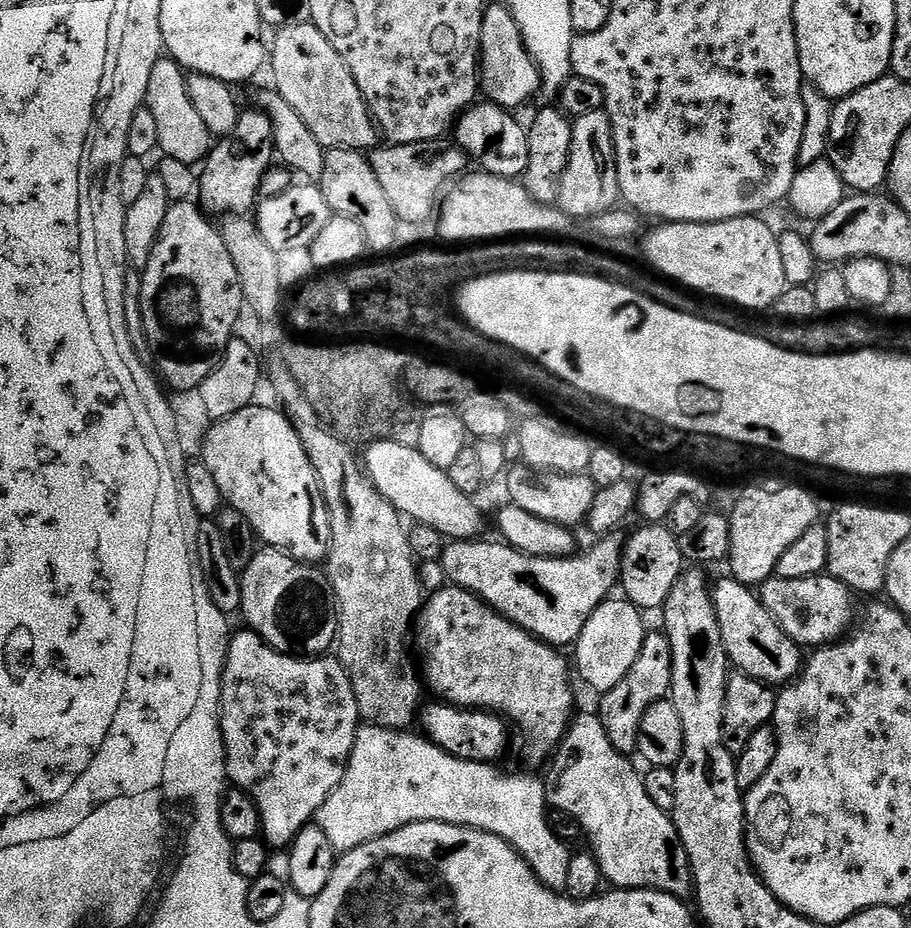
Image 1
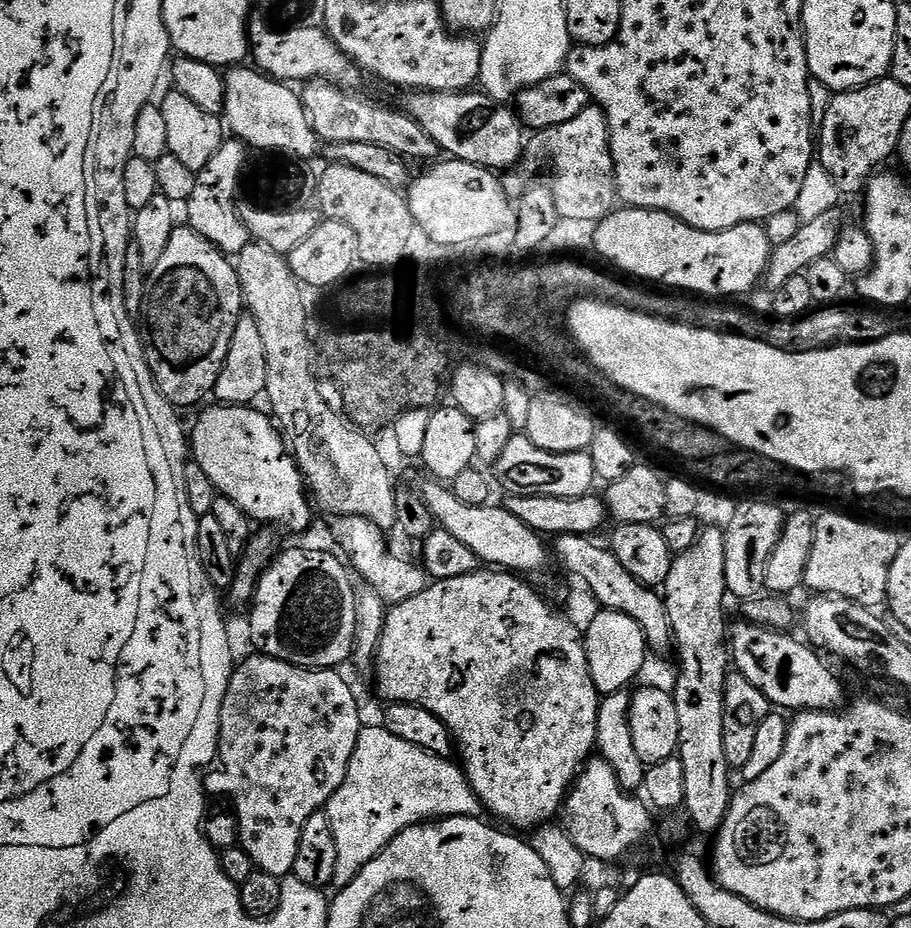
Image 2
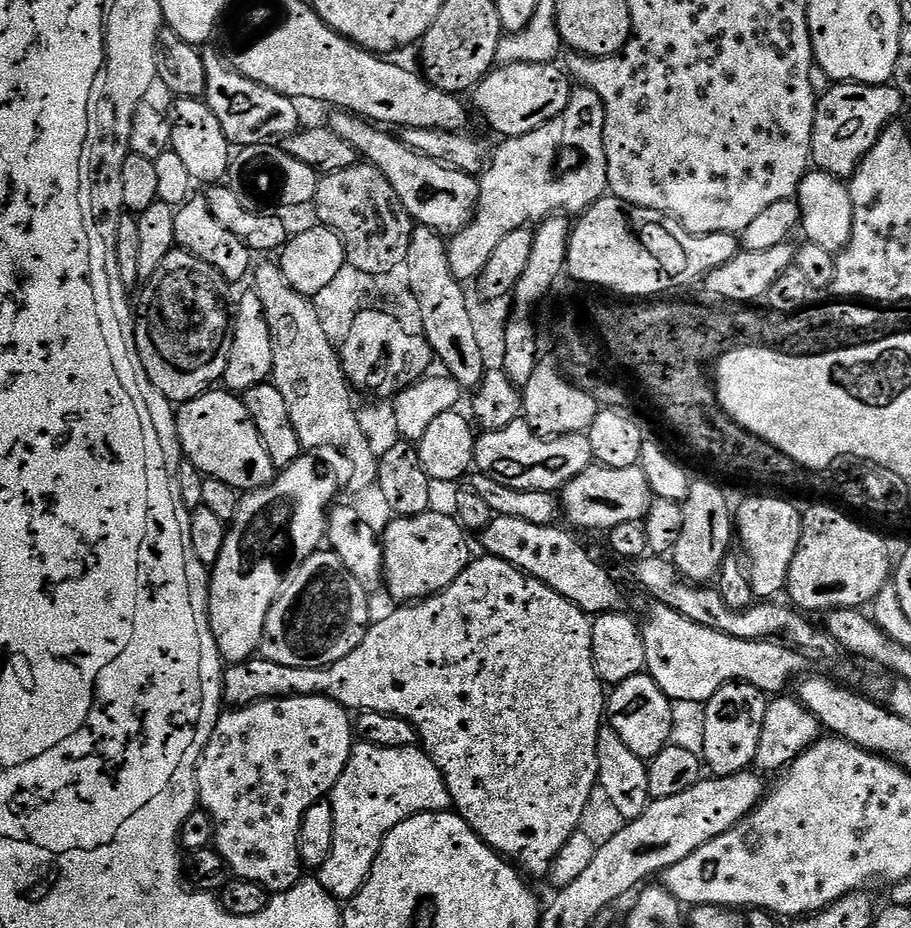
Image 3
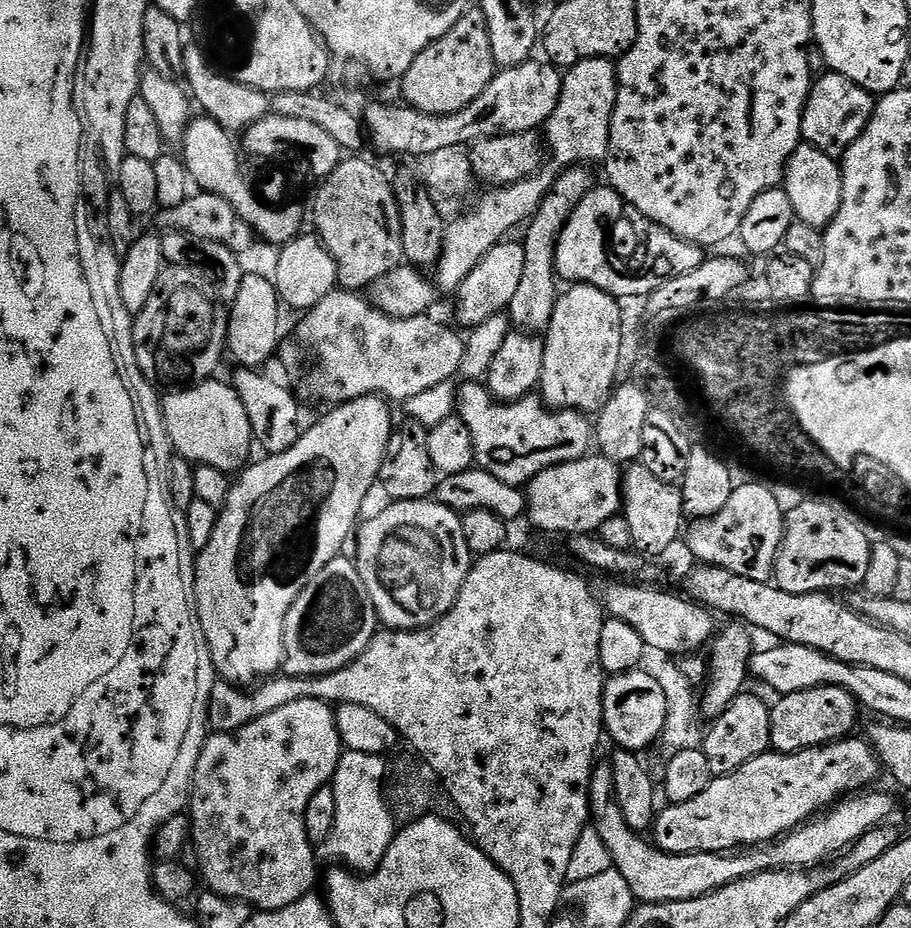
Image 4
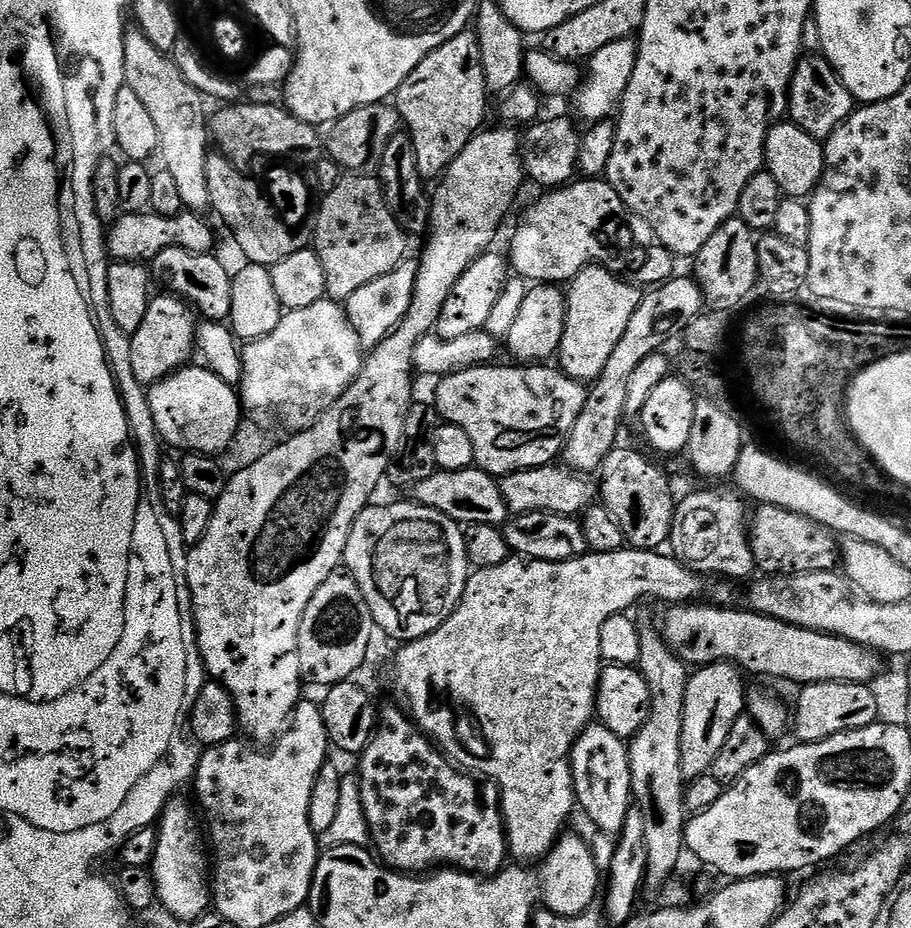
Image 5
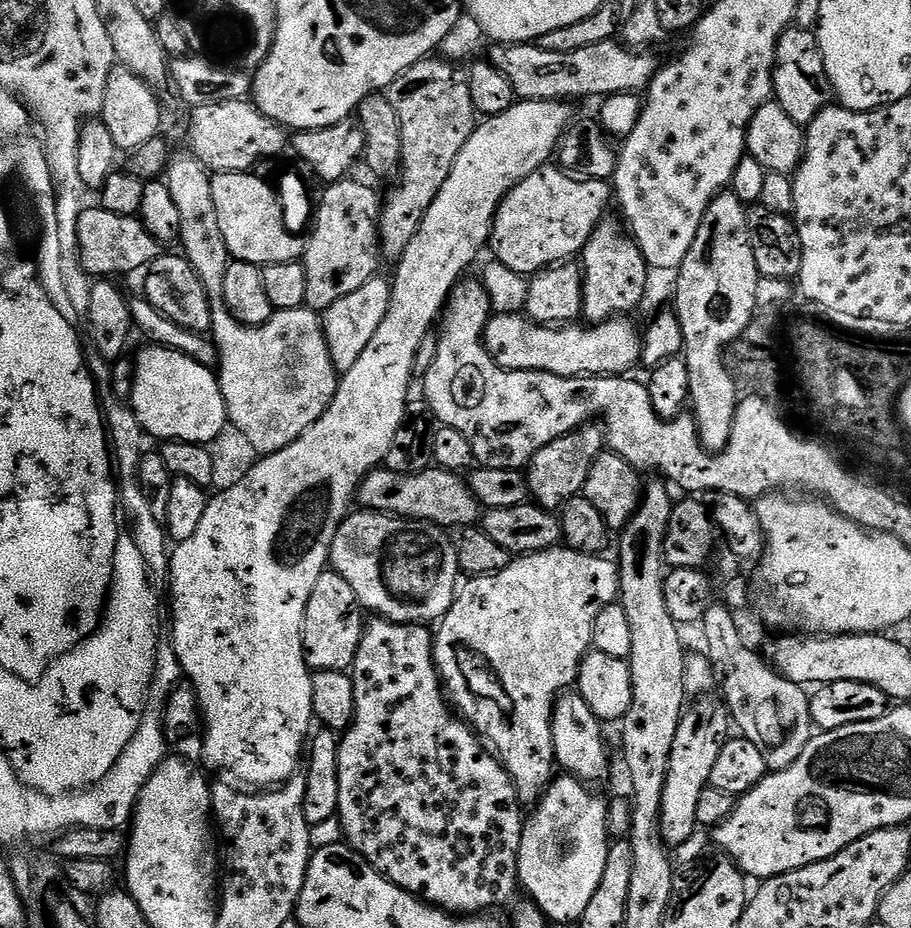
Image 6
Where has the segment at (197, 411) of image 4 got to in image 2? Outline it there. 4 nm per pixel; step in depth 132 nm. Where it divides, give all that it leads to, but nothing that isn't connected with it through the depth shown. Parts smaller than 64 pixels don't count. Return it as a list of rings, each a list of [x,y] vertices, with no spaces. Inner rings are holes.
[[[215,407],[206,409],[190,428],[191,459],[206,470],[217,493],[230,498],[234,506],[242,506],[253,521],[281,524],[292,532],[306,531],[312,520],[313,505],[306,495],[300,469],[292,453],[286,450],[281,429],[267,415],[255,412],[255,407]]]

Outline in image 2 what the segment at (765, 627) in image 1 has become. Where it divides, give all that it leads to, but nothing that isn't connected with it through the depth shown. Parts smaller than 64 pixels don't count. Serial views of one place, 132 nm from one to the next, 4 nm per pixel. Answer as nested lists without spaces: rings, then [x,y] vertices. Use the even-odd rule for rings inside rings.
[[[739,623],[730,628],[731,663],[739,675],[745,676],[765,696],[769,705],[780,710],[793,708],[791,711],[796,714],[834,712],[845,707],[843,682],[828,669],[829,661],[811,643],[803,644],[788,632]]]

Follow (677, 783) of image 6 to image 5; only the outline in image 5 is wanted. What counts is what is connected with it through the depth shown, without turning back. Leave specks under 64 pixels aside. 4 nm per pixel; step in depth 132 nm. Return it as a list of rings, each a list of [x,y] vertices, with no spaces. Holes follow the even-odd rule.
[[[731,662],[706,664],[697,667],[688,677],[686,702],[682,710],[682,774],[685,781],[711,773],[714,758],[730,734],[730,726],[739,716],[745,715],[746,696],[740,681],[741,669]]]

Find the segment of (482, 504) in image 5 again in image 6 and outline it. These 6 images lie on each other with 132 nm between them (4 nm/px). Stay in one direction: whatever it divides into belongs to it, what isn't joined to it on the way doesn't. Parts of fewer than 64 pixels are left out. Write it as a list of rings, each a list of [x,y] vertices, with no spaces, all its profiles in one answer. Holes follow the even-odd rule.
[[[387,466],[369,472],[358,489],[358,504],[369,512],[384,512],[388,516],[402,516],[406,520],[421,520],[437,524],[445,530],[475,525],[481,519],[482,509],[467,479],[445,468],[431,467],[421,472],[398,474]]]

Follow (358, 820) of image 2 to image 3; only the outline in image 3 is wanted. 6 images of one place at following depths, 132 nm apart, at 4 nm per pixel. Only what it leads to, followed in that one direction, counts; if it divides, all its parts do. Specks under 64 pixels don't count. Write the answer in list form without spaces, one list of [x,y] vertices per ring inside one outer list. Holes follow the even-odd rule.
[[[363,742],[353,743],[350,758],[338,782],[332,787],[330,799],[334,810],[334,850],[318,869],[318,879],[338,902],[350,901],[360,893],[362,886],[368,881],[368,875],[378,858],[386,834],[390,834],[394,826],[417,816],[419,812],[447,812],[452,808],[452,799],[444,776],[419,747],[383,748]]]

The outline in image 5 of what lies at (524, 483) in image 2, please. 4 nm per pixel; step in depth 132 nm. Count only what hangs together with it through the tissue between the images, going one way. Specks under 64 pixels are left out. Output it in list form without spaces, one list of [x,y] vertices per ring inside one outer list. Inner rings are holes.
[[[512,366],[516,368],[462,368],[443,377],[436,388],[436,408],[443,419],[454,426],[462,426],[474,442],[475,467],[499,478],[527,468],[547,468],[561,455],[564,443],[572,435],[575,420],[582,414],[589,389],[581,381],[572,380],[552,366]]]

